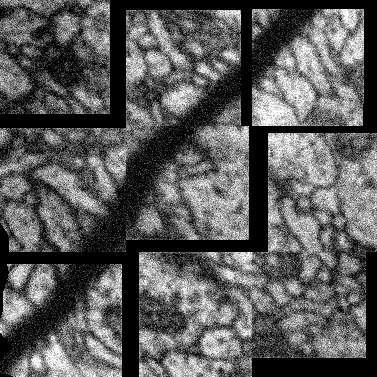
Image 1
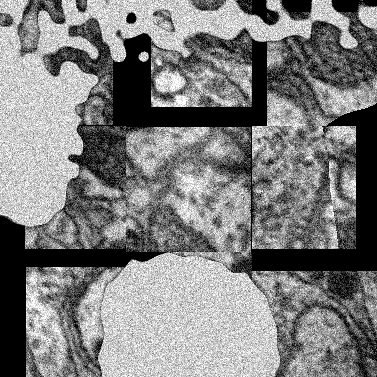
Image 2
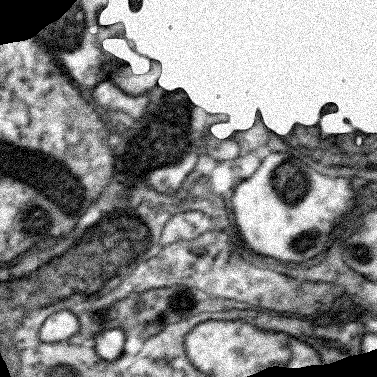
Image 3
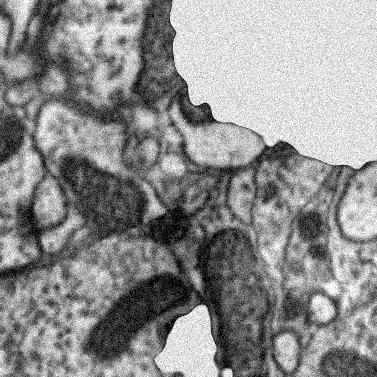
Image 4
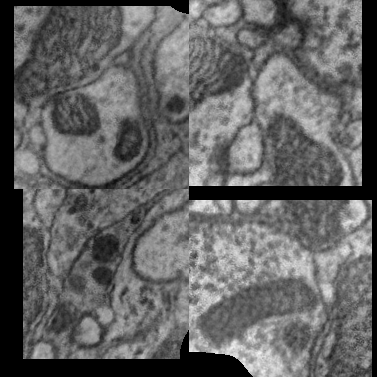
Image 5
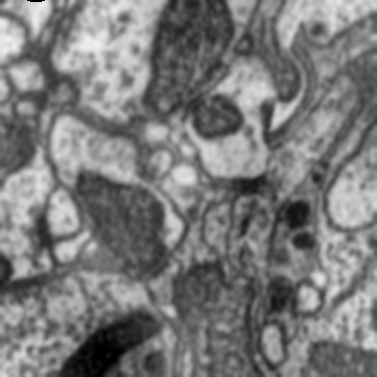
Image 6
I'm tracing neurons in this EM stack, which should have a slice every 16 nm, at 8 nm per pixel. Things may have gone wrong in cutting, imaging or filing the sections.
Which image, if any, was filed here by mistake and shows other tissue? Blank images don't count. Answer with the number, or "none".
1

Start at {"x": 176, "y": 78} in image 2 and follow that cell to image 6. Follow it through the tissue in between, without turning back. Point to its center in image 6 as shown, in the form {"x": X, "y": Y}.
{"x": 308, "y": 301}

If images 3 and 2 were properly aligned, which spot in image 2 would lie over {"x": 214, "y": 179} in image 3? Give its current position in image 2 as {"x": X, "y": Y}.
{"x": 113, "y": 224}

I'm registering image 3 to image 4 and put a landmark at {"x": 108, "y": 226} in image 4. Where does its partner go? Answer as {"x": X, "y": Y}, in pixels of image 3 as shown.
{"x": 141, "y": 141}

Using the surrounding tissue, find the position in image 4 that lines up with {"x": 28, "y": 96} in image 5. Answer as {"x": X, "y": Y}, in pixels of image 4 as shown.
{"x": 152, "y": 102}

